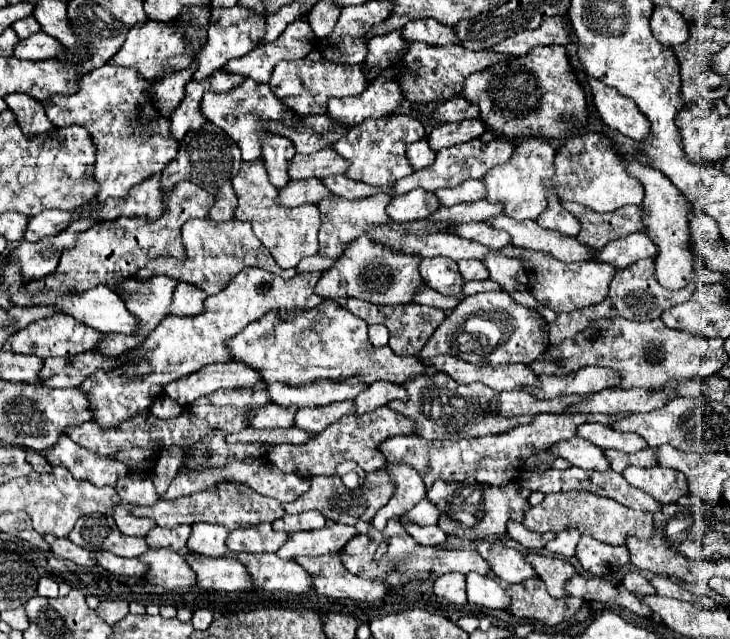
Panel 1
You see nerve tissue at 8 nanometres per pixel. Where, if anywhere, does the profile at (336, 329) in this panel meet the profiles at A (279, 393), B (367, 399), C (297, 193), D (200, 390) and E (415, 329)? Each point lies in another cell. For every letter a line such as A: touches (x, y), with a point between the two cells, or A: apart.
A: touches (318, 381)
B: touches (384, 380)
C: apart
D: touches (251, 368)
E: touches (355, 314)

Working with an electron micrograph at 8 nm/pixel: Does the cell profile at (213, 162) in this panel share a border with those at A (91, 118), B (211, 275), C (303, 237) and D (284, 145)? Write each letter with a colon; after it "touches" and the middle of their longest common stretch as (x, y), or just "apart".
A: touches (171, 159)
B: touches (220, 220)
C: touches (234, 190)
D: apart

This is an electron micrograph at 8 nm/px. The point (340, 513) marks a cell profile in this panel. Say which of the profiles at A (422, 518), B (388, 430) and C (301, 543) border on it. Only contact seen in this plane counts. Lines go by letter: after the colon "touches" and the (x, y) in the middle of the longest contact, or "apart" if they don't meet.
A: apart
B: touches (322, 475)
C: touches (341, 523)

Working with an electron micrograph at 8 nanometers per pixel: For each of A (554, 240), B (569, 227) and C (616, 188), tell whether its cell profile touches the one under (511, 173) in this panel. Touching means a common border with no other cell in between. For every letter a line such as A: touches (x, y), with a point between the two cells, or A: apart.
A: touches (516, 218)
B: touches (543, 211)
C: touches (554, 164)

